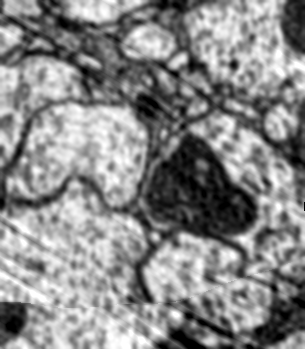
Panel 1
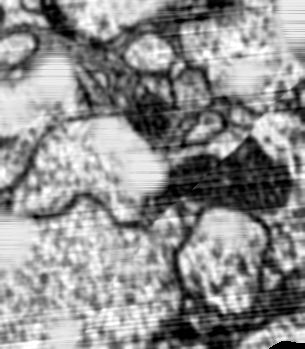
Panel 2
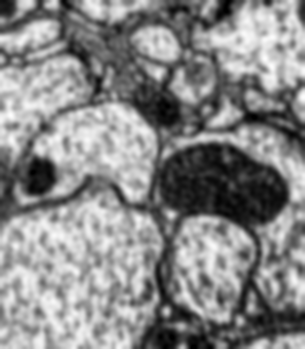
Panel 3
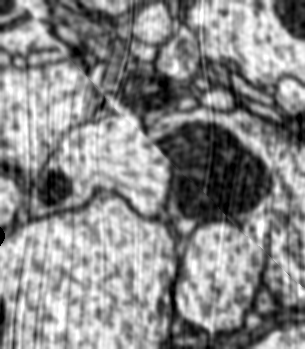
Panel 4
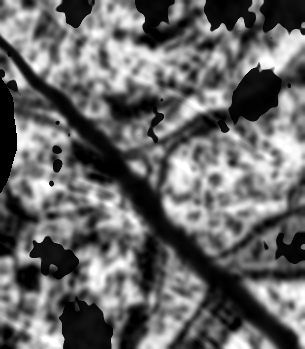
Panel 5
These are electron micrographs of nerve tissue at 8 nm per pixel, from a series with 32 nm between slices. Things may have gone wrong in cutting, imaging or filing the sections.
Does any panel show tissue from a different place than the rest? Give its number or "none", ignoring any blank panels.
5

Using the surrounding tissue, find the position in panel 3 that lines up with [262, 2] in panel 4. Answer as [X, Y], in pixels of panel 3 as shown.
[286, 8]

